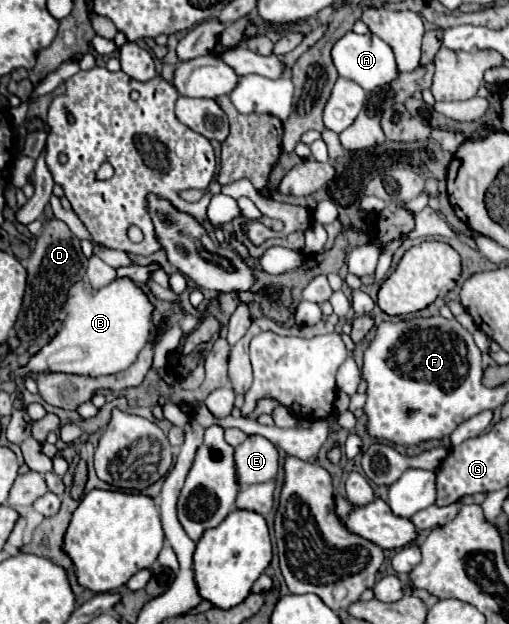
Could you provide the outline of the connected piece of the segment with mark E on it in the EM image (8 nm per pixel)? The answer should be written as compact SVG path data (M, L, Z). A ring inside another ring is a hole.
M248 436L246 442L236 446L234 462L240 486L270 482L278 472L278 450L262 436Z

